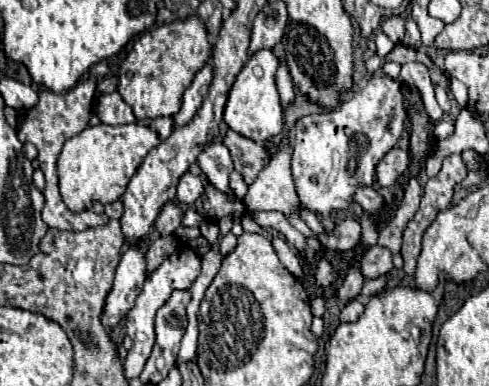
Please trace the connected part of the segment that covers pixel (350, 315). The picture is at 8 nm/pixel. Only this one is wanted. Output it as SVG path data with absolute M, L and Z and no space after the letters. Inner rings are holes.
M358 300L348 302L340 312L342 322L356 322L360 316L362 316L362 308L358 308Z

